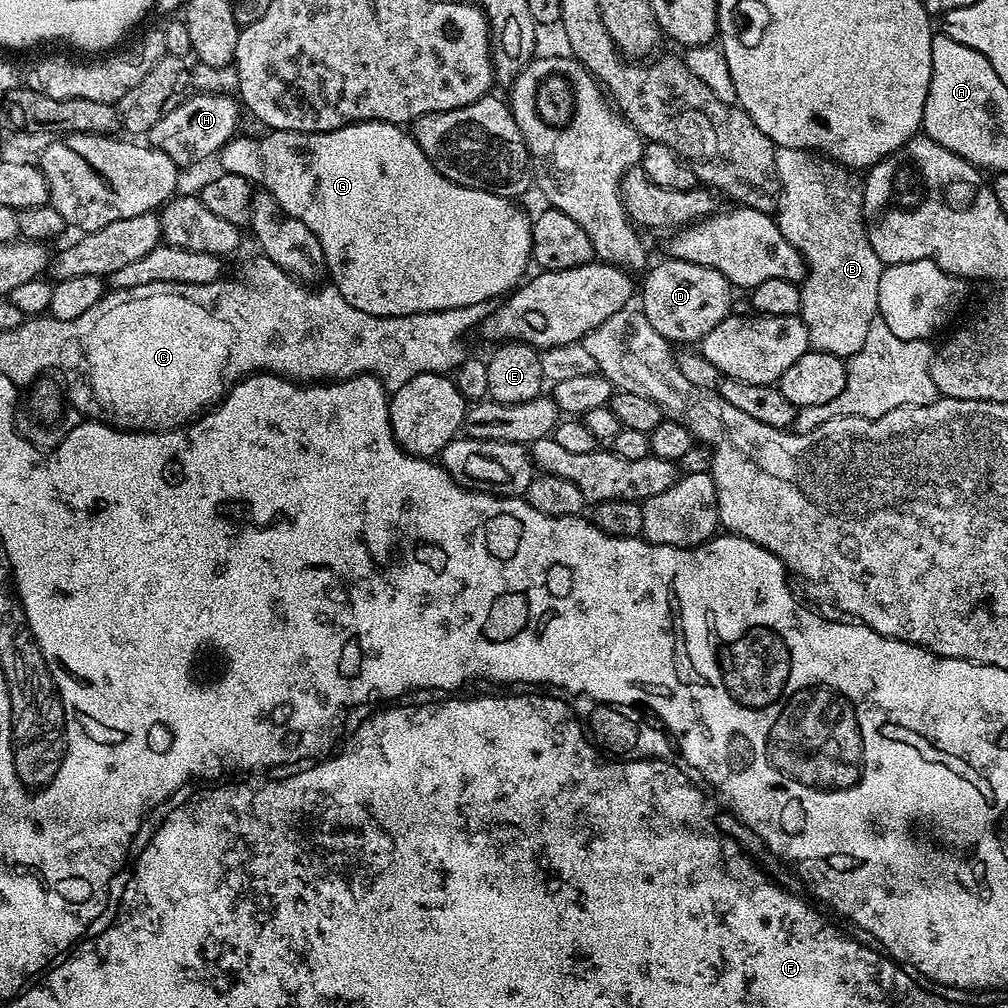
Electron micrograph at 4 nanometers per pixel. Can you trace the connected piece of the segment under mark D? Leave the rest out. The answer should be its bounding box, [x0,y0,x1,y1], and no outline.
[638,258,734,346]

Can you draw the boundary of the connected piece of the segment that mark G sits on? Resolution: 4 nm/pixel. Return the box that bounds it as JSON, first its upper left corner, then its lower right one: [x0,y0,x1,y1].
[218,120,532,316]

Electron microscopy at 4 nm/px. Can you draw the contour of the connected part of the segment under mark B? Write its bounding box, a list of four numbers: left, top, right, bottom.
[774,148,886,358]

